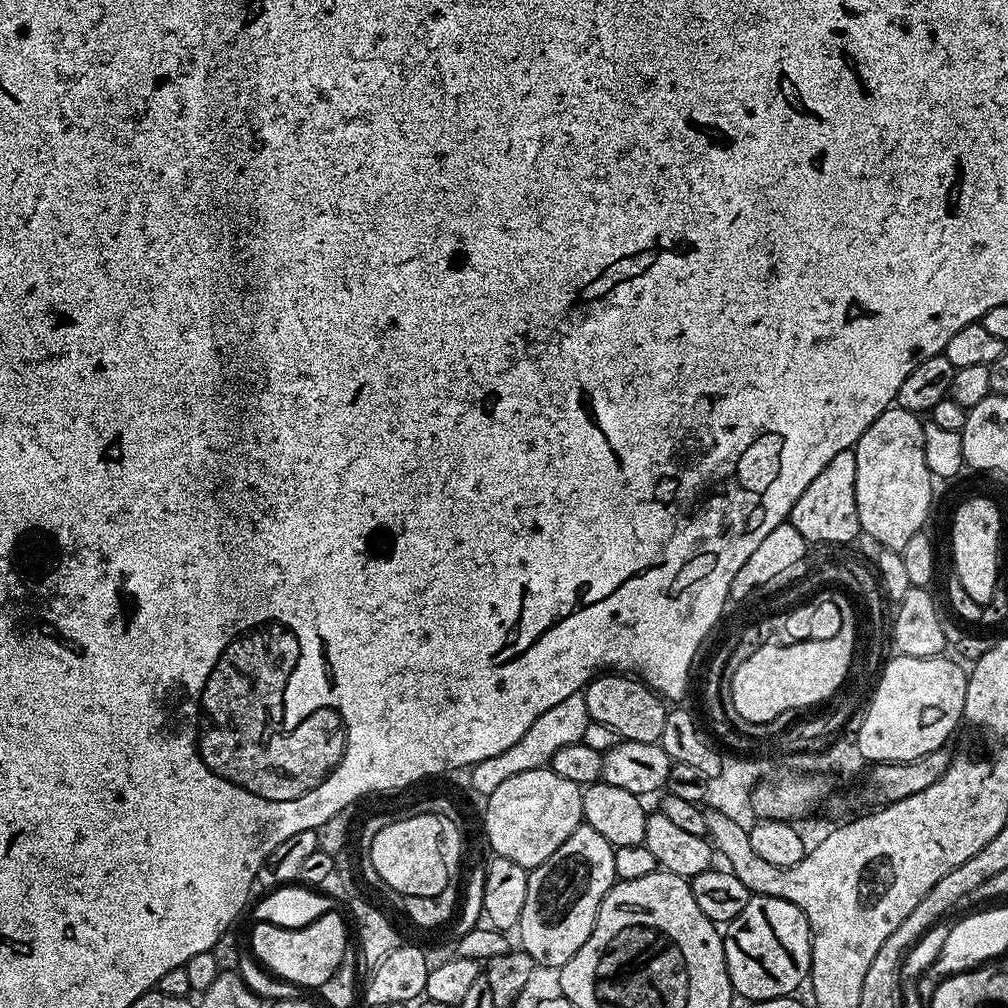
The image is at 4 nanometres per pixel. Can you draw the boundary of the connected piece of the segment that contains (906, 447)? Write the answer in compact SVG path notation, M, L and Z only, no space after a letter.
M890 407L854 445L856 501L861 533L882 548L904 548L925 527L932 508L932 471L926 466L924 424L915 412Z

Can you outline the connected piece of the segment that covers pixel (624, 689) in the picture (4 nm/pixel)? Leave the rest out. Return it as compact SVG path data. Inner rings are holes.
M600 674L588 681L582 694L586 698L586 710L591 723L610 726L610 730L617 732L621 740L659 744L670 708L643 680L635 679L627 674Z

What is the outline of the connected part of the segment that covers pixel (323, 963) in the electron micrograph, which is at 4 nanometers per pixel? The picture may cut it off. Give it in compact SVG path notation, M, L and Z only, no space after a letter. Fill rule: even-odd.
M336 910L326 912L304 928L283 928L282 925L261 922L253 923L251 955L273 977L288 981L304 990L305 988L318 990L322 986L322 982L326 982L326 978L330 978L330 974L334 974L334 970L338 970L345 952L349 951L350 948L350 944L348 944L348 936L350 940L349 925L347 924L348 928L344 925L343 918L337 912Z

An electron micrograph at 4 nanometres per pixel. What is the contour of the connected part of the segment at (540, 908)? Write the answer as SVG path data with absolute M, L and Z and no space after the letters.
M581 823L546 862L529 871L526 906L522 906L518 925L519 947L530 954L537 965L560 969L567 960L574 958L582 942L590 938L598 910L608 891L617 883L615 853L616 849L598 834L598 830Z

